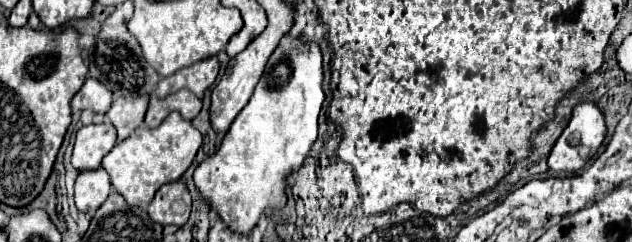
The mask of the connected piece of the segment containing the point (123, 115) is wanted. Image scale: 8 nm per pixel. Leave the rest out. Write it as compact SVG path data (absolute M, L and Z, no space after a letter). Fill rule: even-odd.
M146 94L140 96L140 102L126 100L126 98L116 98L112 102L112 108L106 112L106 118L118 130L118 142L128 138L128 134L132 134L142 124L146 108L148 108L148 96Z

